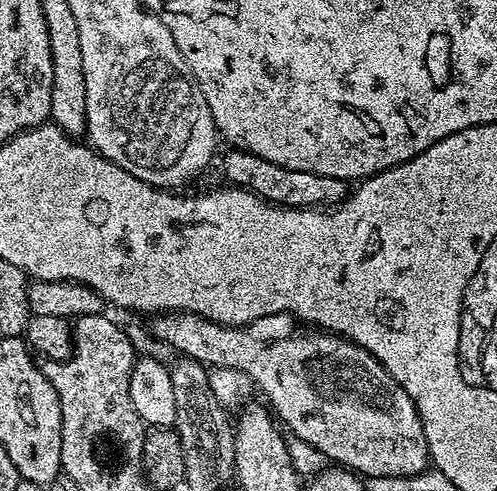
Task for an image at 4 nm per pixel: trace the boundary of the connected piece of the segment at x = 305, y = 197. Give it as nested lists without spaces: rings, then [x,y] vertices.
[[[236,148],[226,152],[228,153],[222,161],[222,169],[229,180],[227,182],[237,188],[249,190],[270,204],[282,205],[286,208],[333,207],[345,200],[348,195],[347,182],[332,179],[331,176],[292,171],[291,168],[280,167],[279,164]]]

